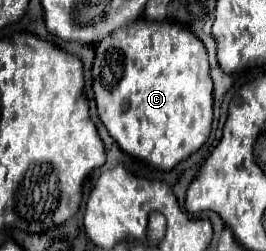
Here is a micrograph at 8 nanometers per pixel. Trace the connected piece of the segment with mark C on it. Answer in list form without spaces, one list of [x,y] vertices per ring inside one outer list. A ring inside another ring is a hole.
[[[144,18],[120,28],[118,34],[98,42],[92,78],[98,116],[122,152],[146,160],[160,170],[172,170],[208,140],[214,104],[208,54],[188,28],[176,22],[146,22]]]

